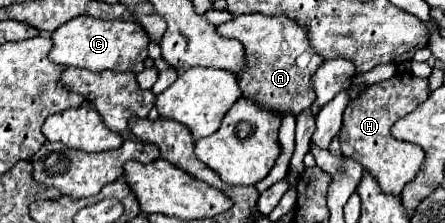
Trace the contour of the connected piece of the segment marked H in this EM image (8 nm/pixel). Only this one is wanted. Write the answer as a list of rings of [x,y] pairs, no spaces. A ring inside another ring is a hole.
[[[397,73],[387,81],[369,85],[359,99],[351,101],[343,113],[343,127],[339,131],[341,153],[359,161],[379,183],[383,193],[401,195],[403,187],[413,181],[425,161],[425,151],[407,141],[397,141],[391,135],[391,127],[397,119],[411,113],[429,97],[427,79],[419,79],[413,73]]]

